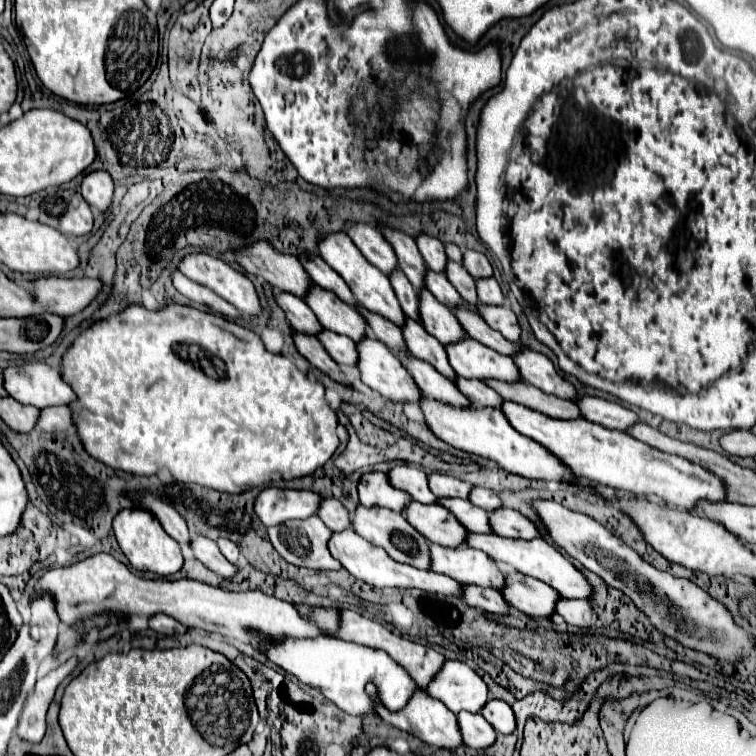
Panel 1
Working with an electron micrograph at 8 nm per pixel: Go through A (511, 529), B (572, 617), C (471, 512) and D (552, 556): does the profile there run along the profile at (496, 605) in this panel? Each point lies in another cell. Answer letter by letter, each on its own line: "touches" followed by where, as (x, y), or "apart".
A: apart
B: apart
C: apart
D: apart

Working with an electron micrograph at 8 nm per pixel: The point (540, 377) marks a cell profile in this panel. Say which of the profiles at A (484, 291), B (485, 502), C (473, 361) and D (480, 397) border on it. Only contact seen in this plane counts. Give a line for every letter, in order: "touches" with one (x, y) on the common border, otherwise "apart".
A: apart
B: apart
C: touches (516, 367)
D: apart

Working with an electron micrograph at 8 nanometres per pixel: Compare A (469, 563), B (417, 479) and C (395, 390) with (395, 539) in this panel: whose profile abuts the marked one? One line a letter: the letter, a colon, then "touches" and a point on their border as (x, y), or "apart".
A: touches (429, 556)
B: apart
C: apart

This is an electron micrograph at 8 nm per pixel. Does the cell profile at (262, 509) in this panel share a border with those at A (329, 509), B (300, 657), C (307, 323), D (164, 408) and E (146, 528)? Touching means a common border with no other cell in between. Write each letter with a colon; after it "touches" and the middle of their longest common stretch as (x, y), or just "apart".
A: touches (318, 505)
B: apart
C: apart
D: touches (268, 484)
E: apart

